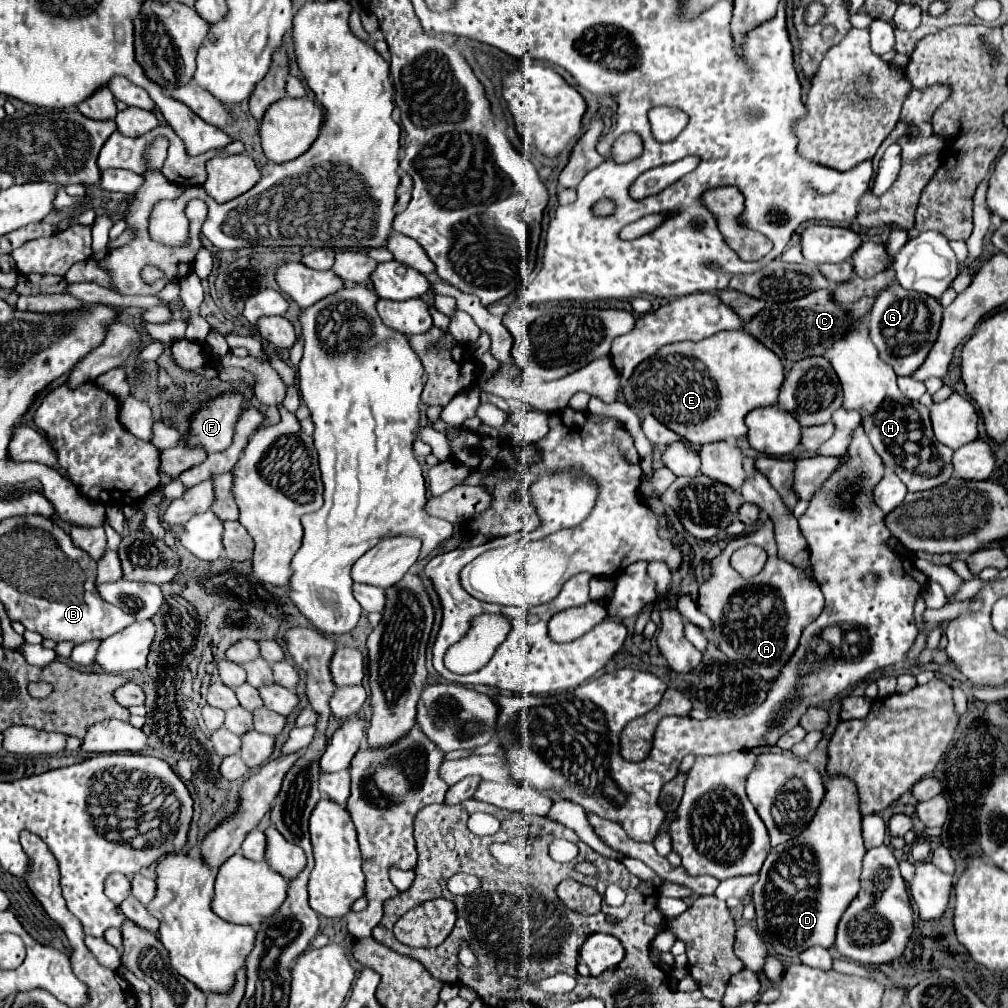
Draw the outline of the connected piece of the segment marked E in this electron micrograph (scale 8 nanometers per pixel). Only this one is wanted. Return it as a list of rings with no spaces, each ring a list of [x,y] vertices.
[[[724,330],[700,342],[674,342],[662,346],[654,356],[644,360],[628,380],[622,382],[622,392],[630,408],[644,410],[644,406],[648,406],[648,414],[658,418],[664,426],[680,434],[684,440],[692,444],[708,444],[718,442],[716,438],[730,440],[744,436],[748,432],[744,416],[758,406],[776,404],[776,394],[782,382],[784,368],[780,358],[772,350],[768,350],[748,332]]]

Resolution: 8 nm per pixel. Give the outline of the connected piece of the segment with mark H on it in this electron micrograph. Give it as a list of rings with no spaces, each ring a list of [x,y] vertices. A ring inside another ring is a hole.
[[[862,298],[858,304],[850,306],[852,318],[856,318],[856,330],[834,342],[832,348],[824,354],[834,366],[842,388],[844,388],[844,408],[856,410],[862,416],[862,428],[870,438],[870,444],[884,460],[888,468],[896,472],[896,476],[906,484],[908,492],[930,490],[944,484],[952,476],[952,450],[940,442],[936,442],[932,434],[932,424],[928,416],[928,408],[920,402],[912,402],[904,398],[896,384],[894,370],[878,358],[878,350],[872,344],[866,328],[866,312],[872,300]]]

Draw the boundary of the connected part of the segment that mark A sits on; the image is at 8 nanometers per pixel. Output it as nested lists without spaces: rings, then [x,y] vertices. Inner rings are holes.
[[[770,518],[754,534],[730,540],[722,554],[712,558],[710,572],[710,578],[700,584],[698,610],[712,620],[714,638],[720,650],[734,662],[738,662],[740,656],[742,664],[756,670],[762,678],[776,678],[780,666],[788,660],[788,654],[796,650],[804,626],[814,622],[824,608],[824,596],[814,572],[810,568],[798,568],[788,560],[784,562],[784,558],[778,556],[774,522]],[[746,544],[756,544],[768,554],[764,570],[752,578],[742,578],[730,564],[730,556]]]

